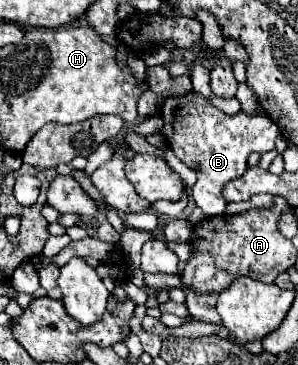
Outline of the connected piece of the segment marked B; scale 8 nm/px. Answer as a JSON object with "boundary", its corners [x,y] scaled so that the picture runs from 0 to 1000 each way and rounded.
{"boundary":[[[658,249],[550,277],[540,318],[550,348],[537,353],[537,370],[584,414],[584,425],[664,479],[664,496],[644,512],[658,562],[678,578],[718,578],[711,589],[725,589],[725,578],[752,578],[758,545],[745,534],[745,518],[758,501],[799,490],[832,463],[832,425],[846,414],[879,425],[919,408],[919,386],[940,364],[906,321],[826,315],[819,304],[792,315],[758,315]]]}

